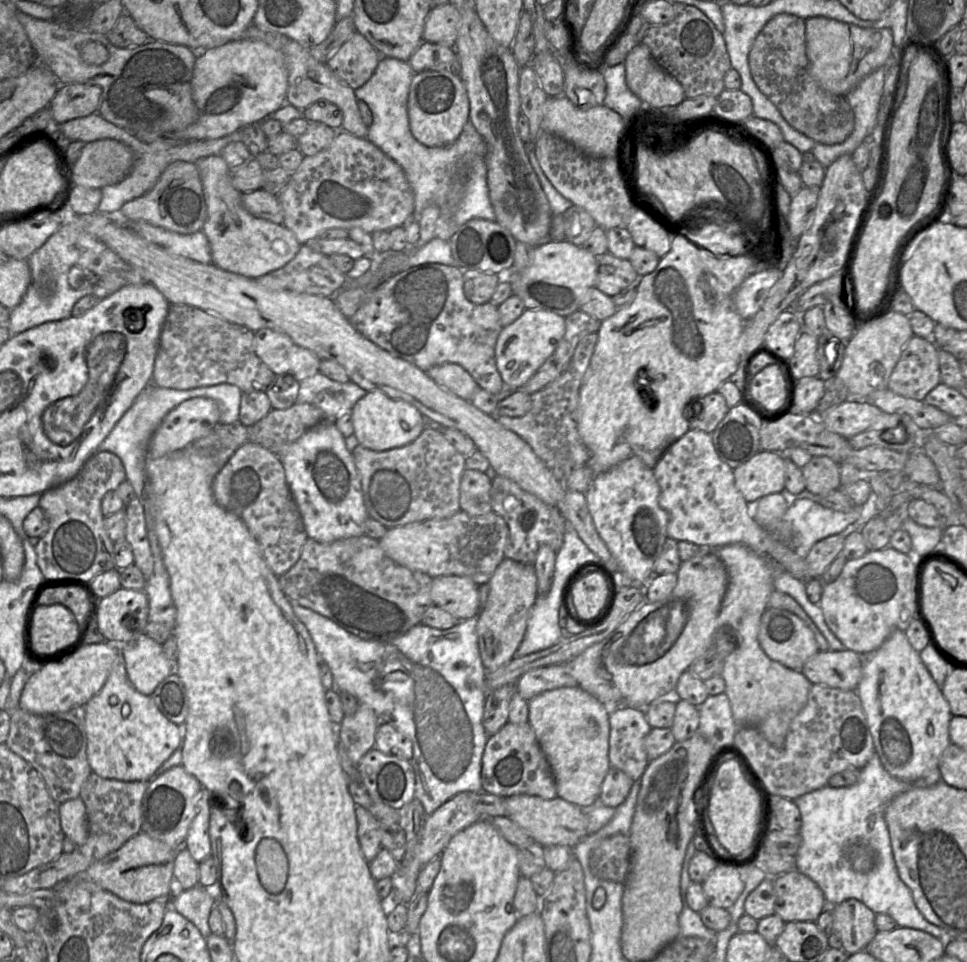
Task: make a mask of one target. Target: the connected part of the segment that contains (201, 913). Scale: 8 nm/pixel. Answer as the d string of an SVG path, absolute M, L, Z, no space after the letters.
M197 885L191 889L174 889L170 905L192 922L207 939L212 934L208 918L218 898L212 888Z

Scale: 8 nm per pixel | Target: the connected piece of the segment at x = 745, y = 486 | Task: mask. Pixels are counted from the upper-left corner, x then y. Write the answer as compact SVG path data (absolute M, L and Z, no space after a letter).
M761 450L733 470L737 489L749 504L773 493L785 492L786 457Z

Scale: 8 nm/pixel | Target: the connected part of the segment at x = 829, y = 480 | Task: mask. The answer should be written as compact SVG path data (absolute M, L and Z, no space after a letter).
M826 456L812 457L802 469L806 494L824 496L841 487L840 464Z

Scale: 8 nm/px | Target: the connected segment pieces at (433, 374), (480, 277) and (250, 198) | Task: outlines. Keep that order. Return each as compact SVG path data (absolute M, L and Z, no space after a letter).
M456 363L437 365L426 373L436 384L465 400L470 400L479 387L474 378Z
M474 269L463 271L463 289L466 298L474 304L484 304L491 300L501 276Z
M255 190L242 194L244 208L253 216L282 225L283 210L278 197L263 190Z

